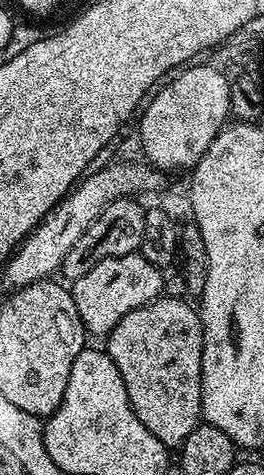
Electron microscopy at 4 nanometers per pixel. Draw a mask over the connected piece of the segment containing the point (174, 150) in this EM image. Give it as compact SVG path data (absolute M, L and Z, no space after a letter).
M201 62L185 67L172 82L167 81L143 107L140 120L140 146L155 169L164 172L180 168L191 169L202 158L203 152L210 147L212 140L225 127L229 119L231 106L231 90L229 77L225 77L216 67Z

